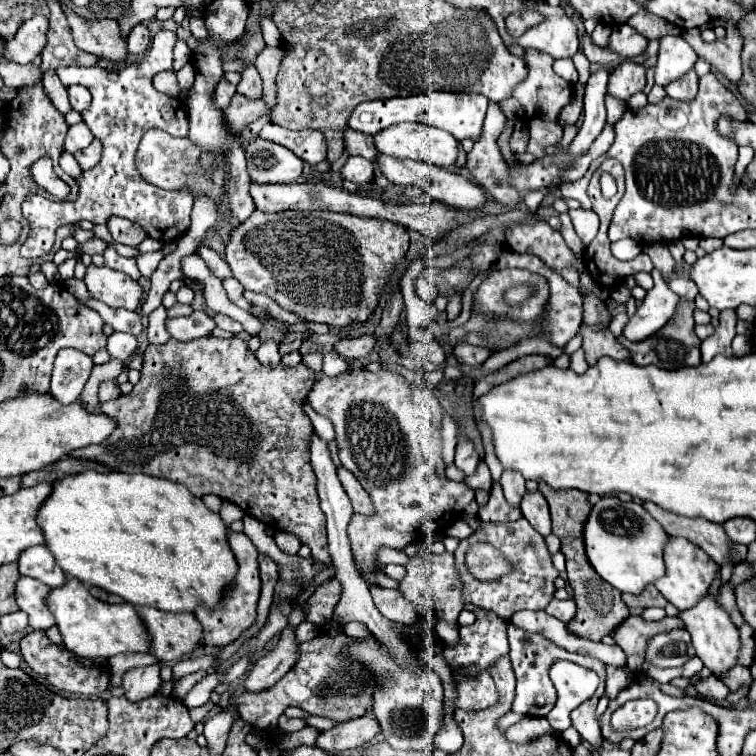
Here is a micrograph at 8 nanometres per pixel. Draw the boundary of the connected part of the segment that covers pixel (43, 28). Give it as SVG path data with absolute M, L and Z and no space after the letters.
M37 13L31 19L27 19L19 27L17 35L13 39L5 41L5 45L1 49L1 57L5 61L21 63L21 65L33 63L33 59L41 53L41 47L45 45L47 27L49 27L49 21L41 13Z

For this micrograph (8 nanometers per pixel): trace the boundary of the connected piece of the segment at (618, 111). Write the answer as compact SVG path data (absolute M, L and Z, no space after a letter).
M607 93L607 97L605 97L605 107L607 107L607 121L613 125L613 123L617 123L619 119L621 119L621 115L625 113L625 109L627 109L627 105L619 99L615 99L613 95L609 95Z

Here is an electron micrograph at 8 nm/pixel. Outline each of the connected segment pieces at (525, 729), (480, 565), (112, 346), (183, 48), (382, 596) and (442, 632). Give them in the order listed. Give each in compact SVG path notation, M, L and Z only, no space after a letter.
M523 717L515 727L507 729L507 739L511 743L529 743L543 735L555 735L545 717Z
M476 543L465 557L469 572L479 580L495 581L513 571L505 555L489 543Z
M113 333L109 337L109 343L107 343L107 351L111 357L127 363L129 357L135 353L137 349L137 337L135 335L129 335L129 333Z
M177 41L177 45L175 45L175 59L173 59L173 63L175 63L175 67L173 67L173 71L179 71L187 61L189 61L189 57L191 57L191 49L189 49L189 45L185 43L185 41Z
M371 585L369 591L371 591L375 607L387 619L391 619L395 623L403 623L403 625L405 623L411 625L411 623L419 621L417 619L417 609L413 609L413 605L409 601L405 601L399 591L395 591L395 589L383 589L383 587L377 587L377 585Z
M439 623L439 625L437 625L437 633L439 633L441 641L445 643L445 647L455 647L455 645L459 643L459 633L457 633L457 629L455 629L453 625L449 625L449 623Z

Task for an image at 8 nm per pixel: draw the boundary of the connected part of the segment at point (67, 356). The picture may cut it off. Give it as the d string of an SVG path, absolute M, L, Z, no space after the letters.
M61 349L51 377L51 395L61 403L69 405L79 399L93 369L93 359L77 349Z

